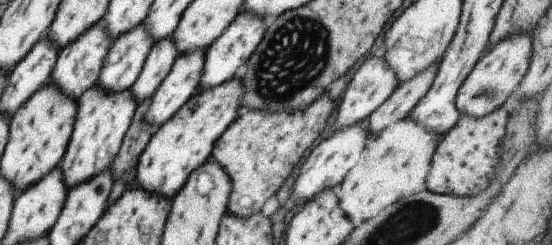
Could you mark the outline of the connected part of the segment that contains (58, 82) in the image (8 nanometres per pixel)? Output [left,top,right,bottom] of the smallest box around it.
[49,21,113,101]

